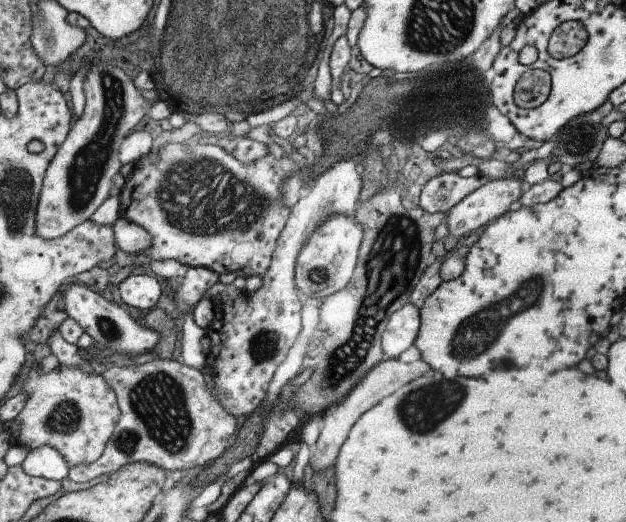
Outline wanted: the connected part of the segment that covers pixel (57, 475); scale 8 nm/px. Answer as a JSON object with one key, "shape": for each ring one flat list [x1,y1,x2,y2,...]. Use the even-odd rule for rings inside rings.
{"shape":[[47,445,27,450,18,457,23,470,32,477,61,481,67,478,70,471,64,456,56,448]]}

